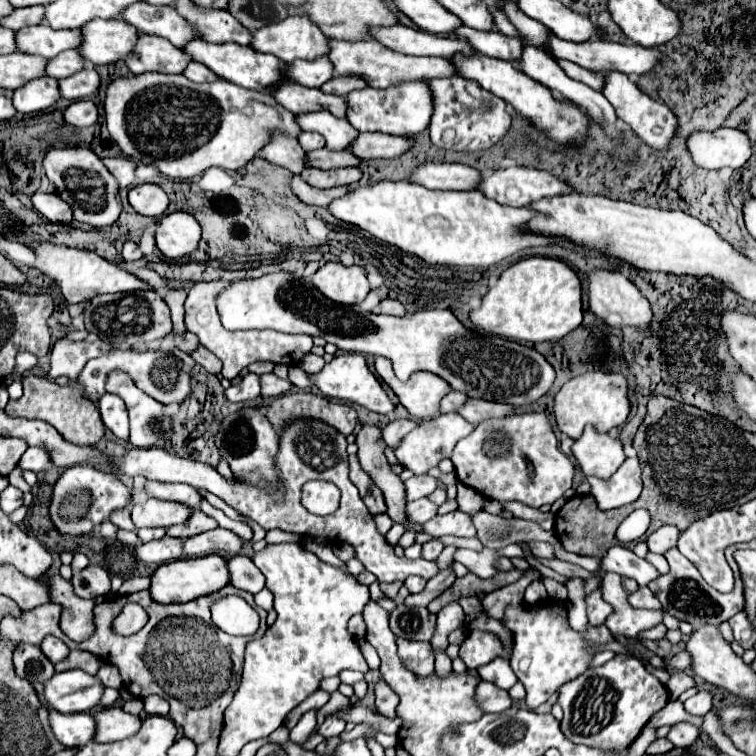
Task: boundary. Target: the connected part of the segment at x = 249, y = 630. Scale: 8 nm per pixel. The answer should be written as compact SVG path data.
M225 596L211 606L213 622L231 636L253 636L259 628L259 614L241 598Z

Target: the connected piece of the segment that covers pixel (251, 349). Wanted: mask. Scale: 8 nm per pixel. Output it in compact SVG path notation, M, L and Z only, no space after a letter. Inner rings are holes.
M197 282L191 290L189 296L185 300L185 324L187 330L199 336L199 342L209 348L211 352L215 352L221 360L223 360L223 376L233 380L243 368L247 368L249 364L257 362L257 360L269 360L275 364L285 364L285 366L295 366L301 362L301 358L311 352L313 348L313 340L307 334L283 334L277 330L241 330L241 332L229 332L219 324L219 316L215 310L215 302L213 296L217 294L217 290L229 286L229 282Z

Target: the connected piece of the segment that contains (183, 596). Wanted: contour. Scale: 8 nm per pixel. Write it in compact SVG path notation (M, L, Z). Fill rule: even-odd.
M209 554L203 558L185 558L185 560L173 560L169 564L161 564L151 576L149 592L153 600L159 604L179 604L199 598L201 594L213 594L227 584L229 584L229 570L225 560L217 554Z

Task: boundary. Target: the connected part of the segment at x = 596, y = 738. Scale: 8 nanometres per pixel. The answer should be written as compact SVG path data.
M615 654L607 664L589 668L575 680L563 684L559 688L559 700L557 700L565 712L561 730L565 736L575 742L575 744L585 744L591 748L627 748L643 730L643 726L649 722L651 714L659 712L667 702L669 702L669 692L667 688L645 670L643 662L631 656Z

